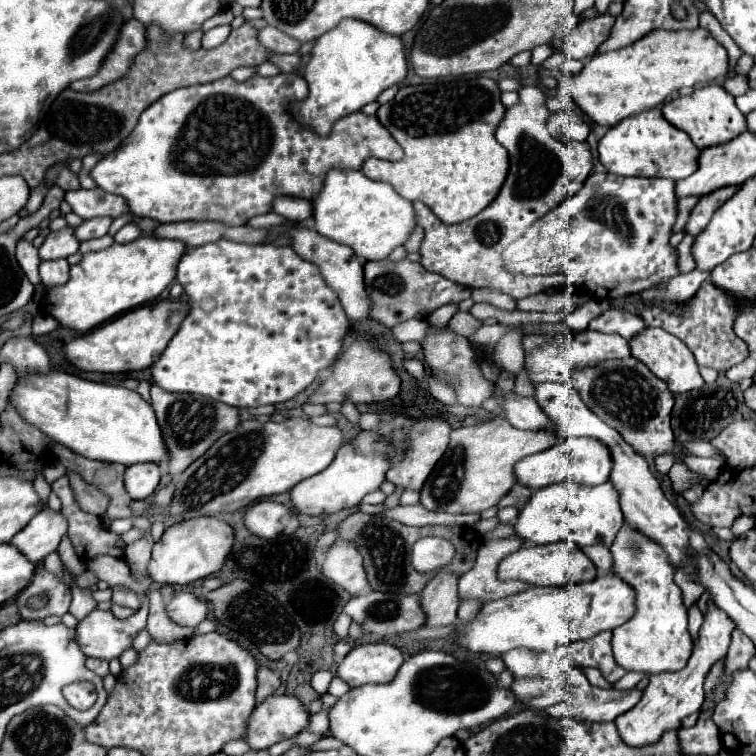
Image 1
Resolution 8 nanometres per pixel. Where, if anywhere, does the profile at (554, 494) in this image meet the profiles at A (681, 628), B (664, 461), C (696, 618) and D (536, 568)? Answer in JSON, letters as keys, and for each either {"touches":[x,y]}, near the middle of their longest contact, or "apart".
{"A":{"touches":[617,534]},"B":"apart","C":"apart","D":{"touches":[555,541]}}

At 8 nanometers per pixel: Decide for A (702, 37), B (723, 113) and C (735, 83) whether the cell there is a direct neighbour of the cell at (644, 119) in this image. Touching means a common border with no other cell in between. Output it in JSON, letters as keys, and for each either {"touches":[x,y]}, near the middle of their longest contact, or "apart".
{"A":{"touches":[632,115]},"B":{"touches":[680,129]},"C":"apart"}

